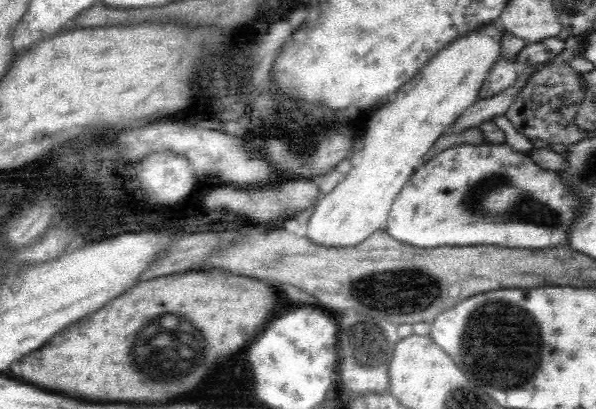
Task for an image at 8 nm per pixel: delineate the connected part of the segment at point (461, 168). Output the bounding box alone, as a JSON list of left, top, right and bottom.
[384,142,579,249]

